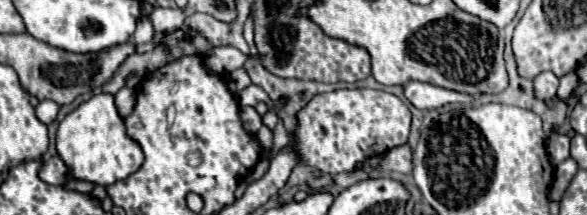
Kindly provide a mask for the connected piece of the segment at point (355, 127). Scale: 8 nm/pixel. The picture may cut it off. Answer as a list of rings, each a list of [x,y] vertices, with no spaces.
[[[338,89],[338,91],[316,95],[314,99],[310,99],[306,107],[300,111],[298,121],[300,121],[298,123],[300,129],[296,133],[296,143],[294,143],[296,153],[310,167],[322,173],[338,175],[344,171],[354,171],[368,157],[376,157],[398,145],[404,145],[410,135],[412,115],[410,115],[408,105],[390,93],[374,91],[374,89]]]

